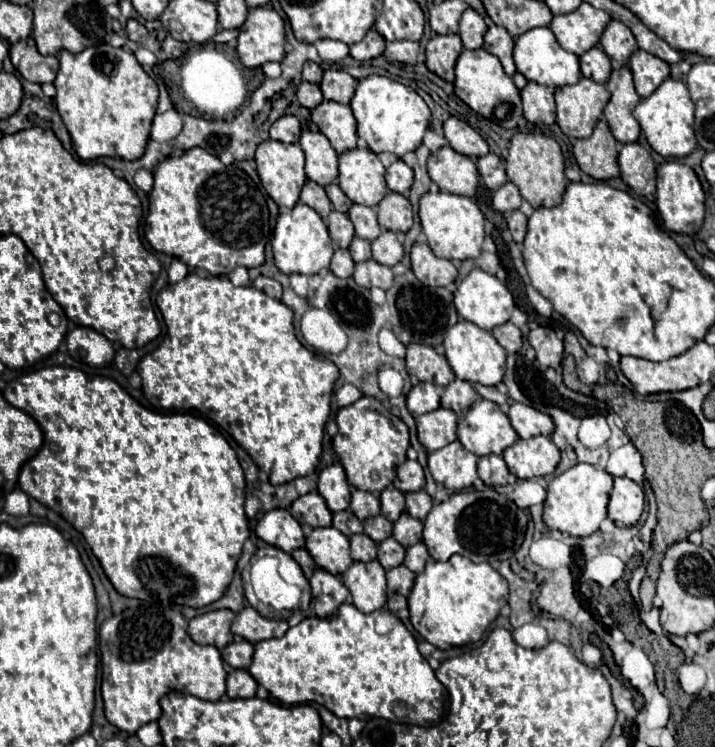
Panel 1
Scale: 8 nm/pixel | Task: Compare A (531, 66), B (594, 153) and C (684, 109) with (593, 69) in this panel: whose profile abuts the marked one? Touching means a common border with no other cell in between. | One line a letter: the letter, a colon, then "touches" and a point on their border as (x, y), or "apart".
A: touches (580, 67)
B: apart
C: apart

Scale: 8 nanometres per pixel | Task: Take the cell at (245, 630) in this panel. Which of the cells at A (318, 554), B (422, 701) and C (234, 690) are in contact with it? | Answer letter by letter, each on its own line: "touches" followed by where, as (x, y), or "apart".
A: apart
B: touches (273, 637)
C: apart

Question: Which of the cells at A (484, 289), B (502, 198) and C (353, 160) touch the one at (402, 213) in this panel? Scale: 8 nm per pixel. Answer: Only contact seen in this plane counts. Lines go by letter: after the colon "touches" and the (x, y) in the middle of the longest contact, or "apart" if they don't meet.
A: apart
B: apart
C: touches (381, 199)

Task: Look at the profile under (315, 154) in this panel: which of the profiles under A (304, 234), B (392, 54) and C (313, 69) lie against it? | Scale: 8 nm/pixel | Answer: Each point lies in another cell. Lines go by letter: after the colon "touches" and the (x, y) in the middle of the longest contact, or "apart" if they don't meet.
A: apart
B: apart
C: apart

